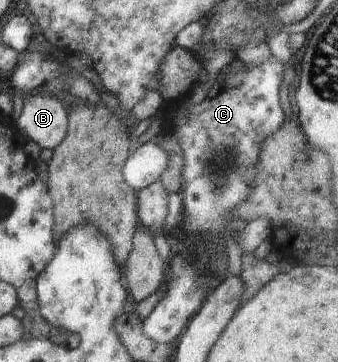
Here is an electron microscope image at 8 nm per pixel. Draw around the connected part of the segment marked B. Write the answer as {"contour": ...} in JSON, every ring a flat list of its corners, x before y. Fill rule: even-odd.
{"contour":[[33,94,23,99,23,109,16,120,17,127,42,148,56,149,64,135,68,116,58,98]]}

